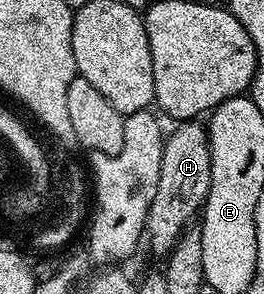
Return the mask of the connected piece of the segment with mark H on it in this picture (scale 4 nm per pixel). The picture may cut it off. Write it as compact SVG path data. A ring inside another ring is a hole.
M190 119L180 122L173 134L164 138L161 147L161 170L159 171L159 187L155 191L155 199L149 208L145 220L147 245L153 248L158 259L164 259L175 247L178 237L190 228L189 221L202 212L208 191L211 187L211 167L213 153L209 145L208 128L200 120Z

